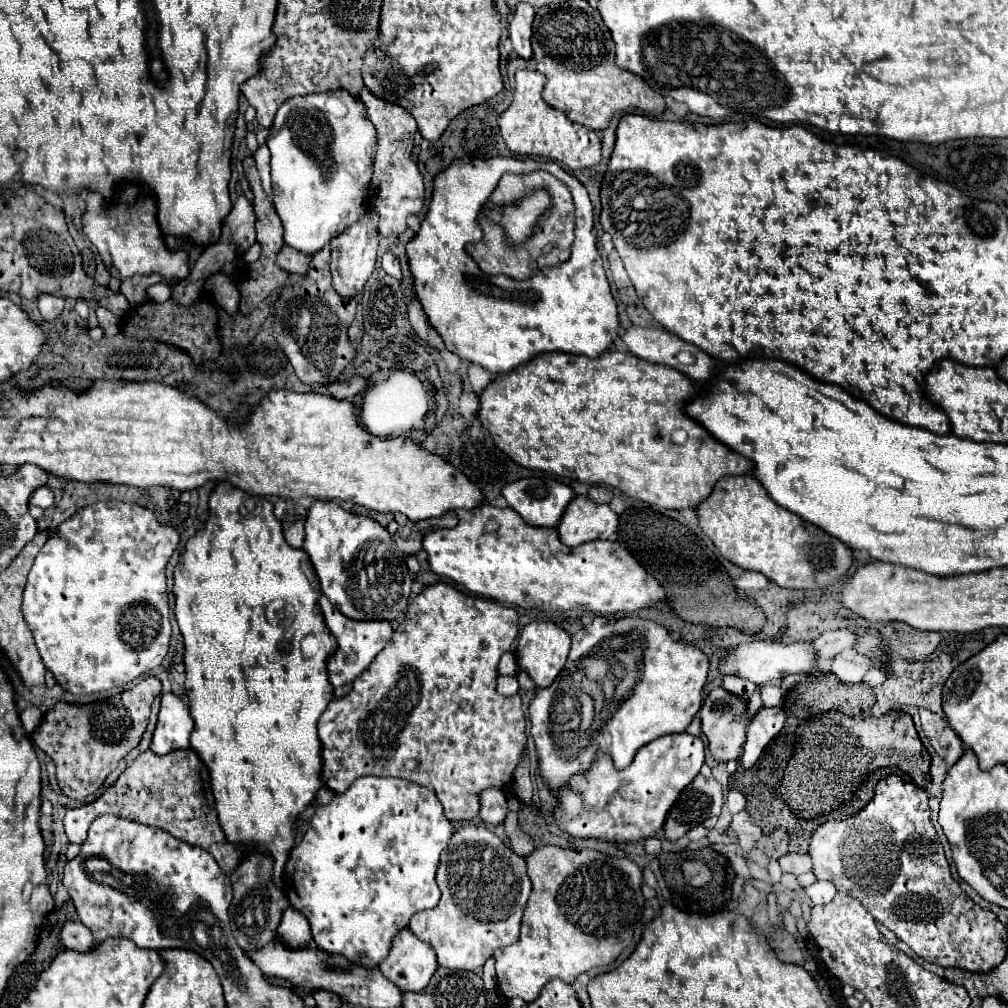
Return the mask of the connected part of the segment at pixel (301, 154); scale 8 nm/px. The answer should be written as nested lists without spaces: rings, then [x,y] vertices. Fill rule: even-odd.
[[[337,90],[289,98],[277,110],[267,146],[271,150],[273,204],[283,222],[287,246],[303,254],[315,254],[365,214],[377,138],[373,122],[369,122],[357,96]],[[299,134],[319,134],[319,146],[325,144],[327,164],[317,162],[313,150],[303,140],[299,142]]]

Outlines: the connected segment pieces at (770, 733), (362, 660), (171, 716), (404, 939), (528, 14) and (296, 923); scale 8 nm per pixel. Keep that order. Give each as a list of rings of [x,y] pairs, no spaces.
[[[761,708],[757,712],[757,716],[747,728],[747,740],[741,756],[743,768],[751,768],[757,762],[763,748],[781,732],[783,722],[785,722],[785,714],[781,708]]]
[[[323,596],[321,598],[321,610],[325,616],[325,624],[329,628],[329,632],[335,636],[337,640],[337,652],[329,658],[329,682],[333,686],[343,686],[353,682],[369,664],[371,660],[385,648],[385,644],[391,640],[391,622],[387,620],[371,620],[371,622],[359,622],[359,620],[351,620],[345,618],[337,608],[333,608],[329,604],[329,600]]]
[[[173,692],[161,696],[161,710],[157,728],[153,734],[151,750],[157,754],[169,754],[173,750],[189,748],[189,736],[195,728],[195,722],[189,714],[189,708]]]
[[[405,928],[393,938],[391,952],[381,962],[379,970],[403,992],[419,992],[429,984],[437,970],[437,956],[427,942],[419,940]]]
[[[521,2],[509,22],[509,38],[513,42],[513,48],[525,60],[533,58],[533,48],[531,48],[533,18],[535,18],[535,8],[531,4]]]
[[[291,906],[283,912],[283,920],[277,928],[277,934],[281,942],[289,948],[305,948],[311,942],[311,930],[305,916]]]

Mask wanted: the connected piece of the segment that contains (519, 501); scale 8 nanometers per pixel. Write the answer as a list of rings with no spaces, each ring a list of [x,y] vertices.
[[[521,478],[503,486],[501,490],[507,504],[533,526],[559,526],[559,520],[567,504],[575,498],[575,492],[557,482],[555,478]]]

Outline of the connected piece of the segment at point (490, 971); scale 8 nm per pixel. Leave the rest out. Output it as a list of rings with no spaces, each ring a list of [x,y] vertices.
[[[489,958],[483,966],[483,982],[485,982],[485,990],[491,990],[495,986],[495,966],[493,966],[493,958]]]

